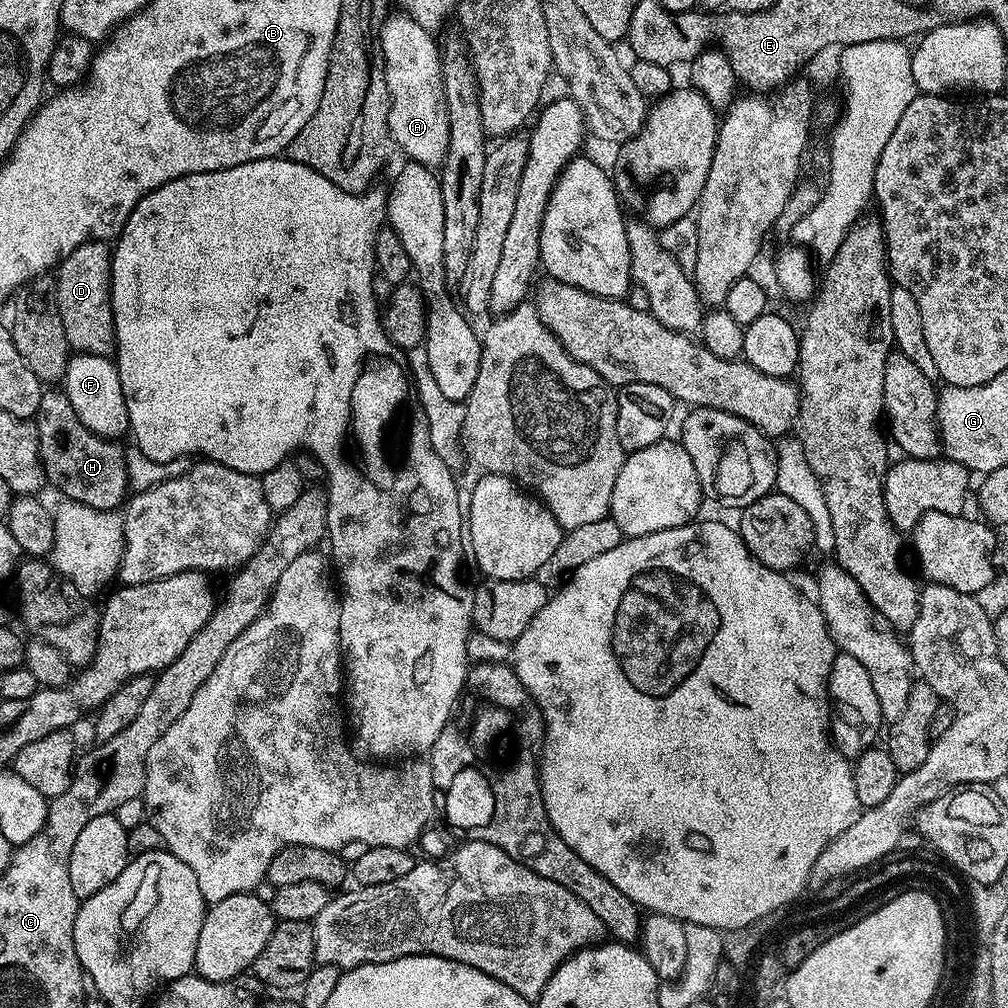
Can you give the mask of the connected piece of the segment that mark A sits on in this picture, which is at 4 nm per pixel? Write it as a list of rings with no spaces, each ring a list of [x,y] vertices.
[[[407,14],[389,15],[380,28],[380,45],[384,51],[384,73],[386,86],[390,94],[390,134],[392,143],[408,155],[413,164],[425,164],[433,170],[439,169],[446,158],[450,146],[450,122],[444,101],[444,65],[442,63],[442,48],[429,29],[423,28]]]

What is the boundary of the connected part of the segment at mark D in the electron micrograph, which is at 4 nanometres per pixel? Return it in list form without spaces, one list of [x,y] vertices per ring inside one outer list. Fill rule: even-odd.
[[[91,240],[61,260],[55,269],[56,305],[62,314],[66,342],[73,353],[111,357],[116,351],[112,313],[112,248],[103,240]]]

